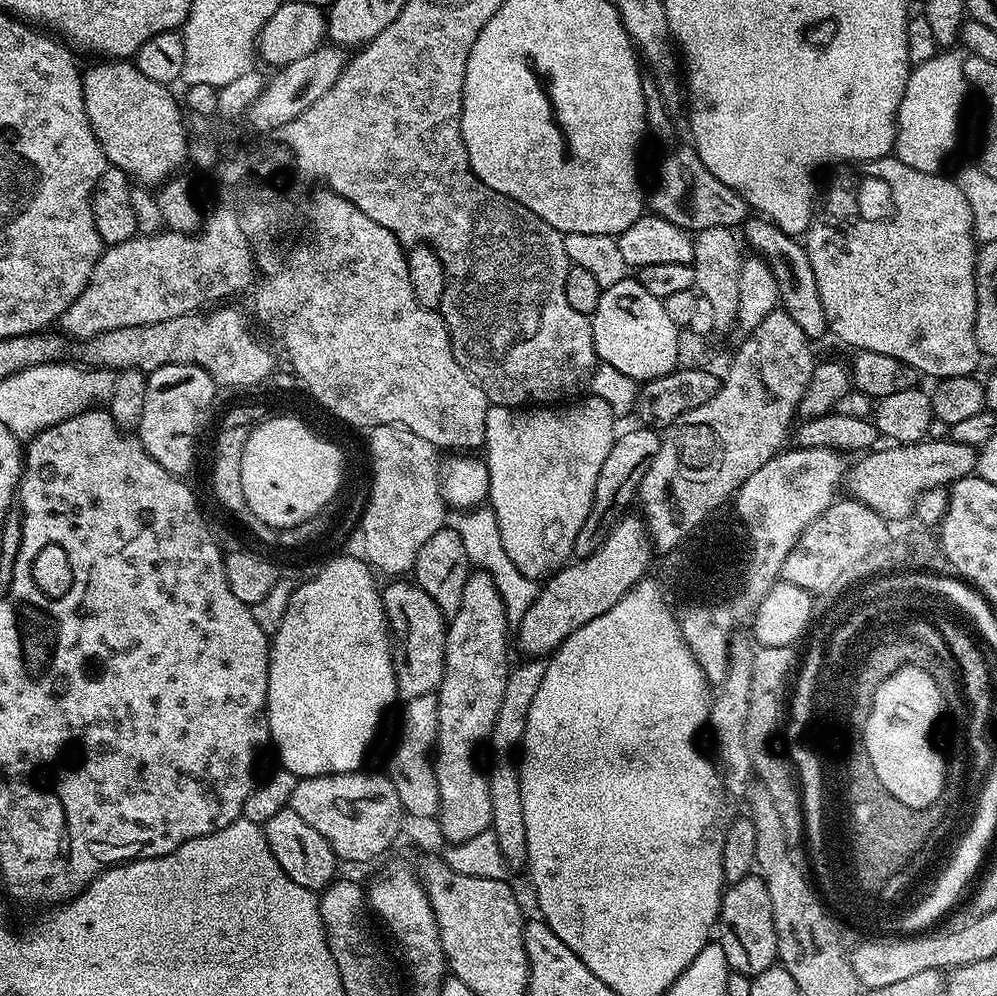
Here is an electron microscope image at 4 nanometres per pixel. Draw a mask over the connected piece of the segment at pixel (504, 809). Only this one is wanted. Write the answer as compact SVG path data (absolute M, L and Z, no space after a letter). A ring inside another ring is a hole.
M524 658L521 659L521 664L511 669L508 673L508 677L506 678L506 690L502 694L502 706L498 706L498 718L494 722L494 726L492 727L492 735L490 737L490 745L492 744L492 748L496 753L493 754L492 760L492 768L489 767L487 769L488 773L488 785L490 786L490 798L492 799L492 827L490 831L492 832L494 838L497 839L498 847L502 852L502 858L505 859L506 864L508 865L509 869L516 870L516 868L523 869L528 862L528 855L526 854L526 817L522 815L522 790L520 789L520 769L514 763L514 756L512 760L512 751L519 749L521 747L522 741L524 739L524 731L526 730L526 718L530 714L530 706L534 703L534 697L538 695L538 690L542 686L542 677L546 675L546 668L547 663L543 659L540 658Z

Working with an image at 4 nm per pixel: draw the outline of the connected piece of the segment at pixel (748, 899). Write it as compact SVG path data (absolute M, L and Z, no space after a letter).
M759 875L747 876L725 889L718 917L718 942L726 953L729 969L747 978L758 976L777 963L777 934L770 894Z

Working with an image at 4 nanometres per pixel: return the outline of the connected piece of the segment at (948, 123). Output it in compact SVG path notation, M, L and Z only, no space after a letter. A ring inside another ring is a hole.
M948 50L937 52L934 58L915 65L908 74L906 90L896 115L896 141L893 144L897 160L923 173L939 173L951 154L958 136L960 108L970 85L965 78L963 59Z

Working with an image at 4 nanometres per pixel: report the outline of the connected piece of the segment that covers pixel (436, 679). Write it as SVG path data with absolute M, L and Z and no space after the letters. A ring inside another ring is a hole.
M396 578L382 588L384 598L384 617L388 620L388 631L394 645L396 663L396 695L401 701L407 702L422 694L430 694L439 689L444 673L444 647L446 646L446 617L438 610L434 598L426 594L411 579Z

